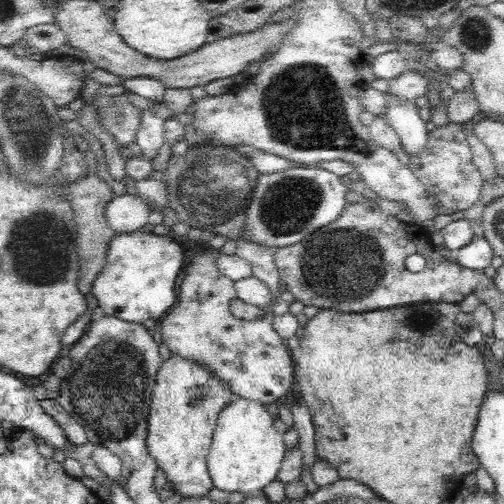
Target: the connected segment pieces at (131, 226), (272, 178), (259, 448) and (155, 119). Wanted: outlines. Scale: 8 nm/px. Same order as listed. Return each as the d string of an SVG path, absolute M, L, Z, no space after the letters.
M114 195L106 206L106 220L115 235L129 234L140 231L149 222L151 211L147 201L136 195Z
M316 167L288 168L284 172L260 174L246 210L244 236L261 247L291 247L340 218L348 204L349 187L333 172Z
M242 397L234 398L217 418L213 439L207 454L207 469L214 487L226 492L241 492L245 496L259 493L277 480L286 444L274 427L264 405Z
M152 101L150 108L142 109L141 123L134 140L140 146L141 154L149 161L156 158L156 154L165 143L163 133L165 119L155 112L156 104L158 102Z

